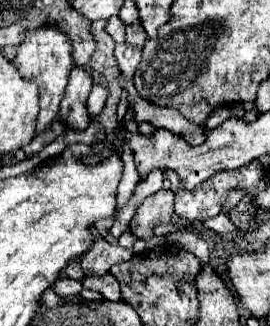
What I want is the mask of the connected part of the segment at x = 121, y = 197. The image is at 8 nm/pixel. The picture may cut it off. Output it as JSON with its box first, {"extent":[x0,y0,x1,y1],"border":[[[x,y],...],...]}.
{"extent":[117,144,139,207],"border":[[[127,144],[122,147],[122,161],[124,163],[123,175],[117,188],[118,207],[123,207],[128,202],[139,179],[136,165],[134,162],[133,152]]]}

